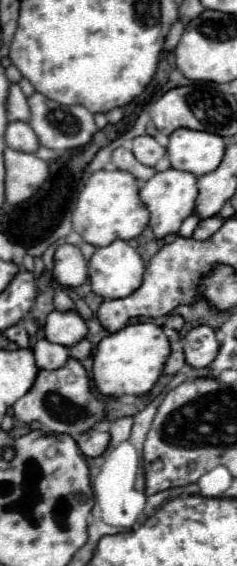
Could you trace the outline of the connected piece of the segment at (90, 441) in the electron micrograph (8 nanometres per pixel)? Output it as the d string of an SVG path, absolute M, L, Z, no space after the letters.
M89 430L85 434L79 436L77 444L81 448L81 452L87 456L87 458L95 458L95 456L101 456L107 446L109 446L109 440L111 436L107 432L101 432L101 430Z

